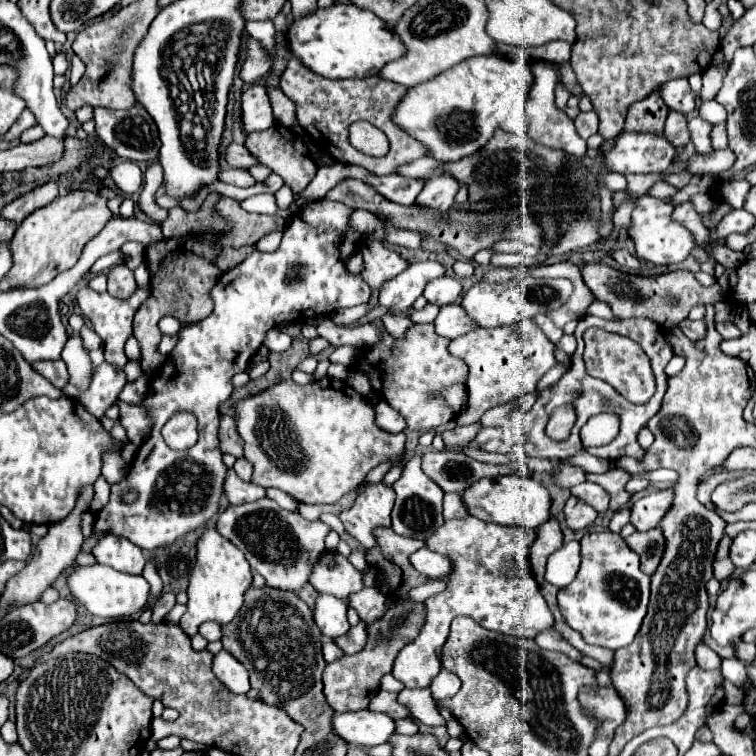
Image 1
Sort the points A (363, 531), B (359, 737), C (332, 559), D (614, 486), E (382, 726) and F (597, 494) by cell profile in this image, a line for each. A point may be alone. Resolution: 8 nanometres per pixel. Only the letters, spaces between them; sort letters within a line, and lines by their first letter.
A
B E
C
D
F

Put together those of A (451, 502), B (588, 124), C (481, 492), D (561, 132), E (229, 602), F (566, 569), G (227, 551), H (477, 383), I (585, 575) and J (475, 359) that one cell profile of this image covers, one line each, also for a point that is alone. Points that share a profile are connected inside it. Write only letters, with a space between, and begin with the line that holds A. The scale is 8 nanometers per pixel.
A
B
C
D
E G
F
H J
I

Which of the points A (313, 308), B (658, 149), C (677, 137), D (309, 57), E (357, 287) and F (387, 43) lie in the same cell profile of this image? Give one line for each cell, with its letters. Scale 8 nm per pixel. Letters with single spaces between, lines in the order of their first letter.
A E
B
C
D F

